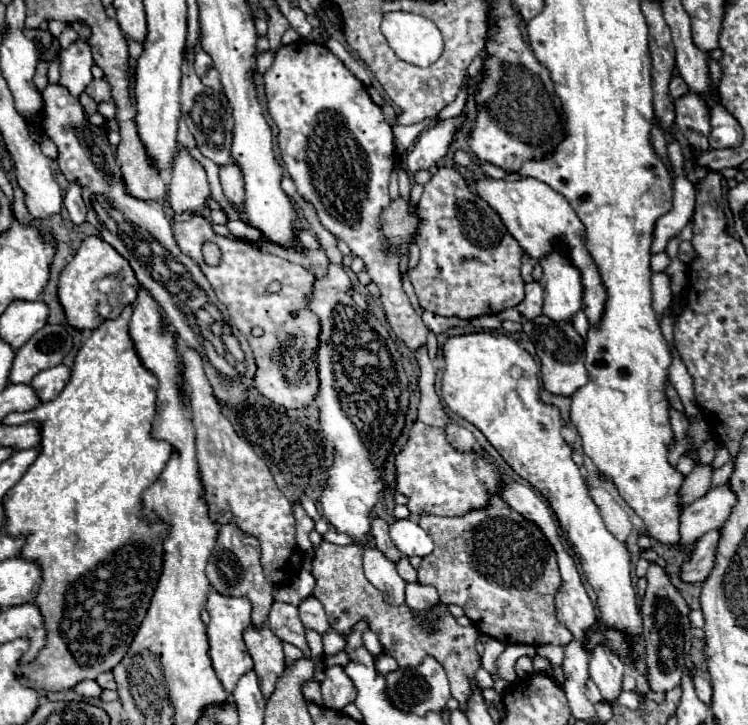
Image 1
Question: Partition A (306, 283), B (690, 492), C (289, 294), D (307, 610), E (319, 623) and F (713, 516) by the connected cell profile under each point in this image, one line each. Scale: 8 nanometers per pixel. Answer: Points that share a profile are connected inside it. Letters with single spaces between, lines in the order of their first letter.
A C
B
D E
F

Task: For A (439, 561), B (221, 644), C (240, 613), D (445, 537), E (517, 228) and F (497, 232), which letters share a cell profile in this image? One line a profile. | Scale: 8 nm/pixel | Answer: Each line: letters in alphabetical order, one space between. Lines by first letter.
A D
B C
E
F

